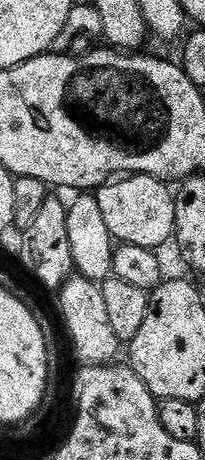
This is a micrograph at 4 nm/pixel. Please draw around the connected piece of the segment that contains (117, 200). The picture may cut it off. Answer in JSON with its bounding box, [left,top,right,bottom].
[97,176,175,250]

